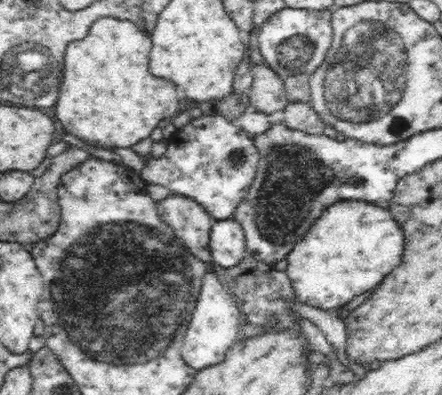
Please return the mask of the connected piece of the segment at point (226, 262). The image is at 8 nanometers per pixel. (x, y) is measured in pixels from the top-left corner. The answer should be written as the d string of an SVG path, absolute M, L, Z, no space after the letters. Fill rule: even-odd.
M215 221L209 240L212 265L235 267L247 255L245 241L244 232L237 221Z

